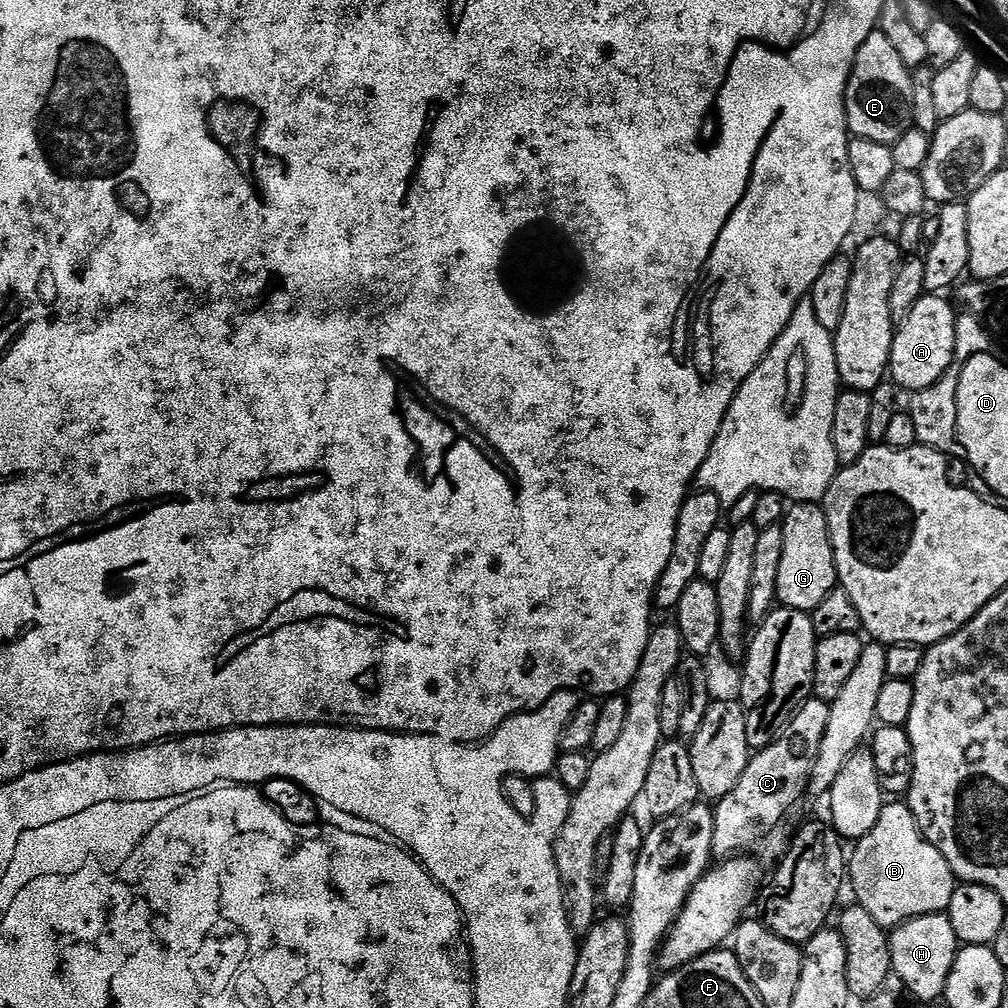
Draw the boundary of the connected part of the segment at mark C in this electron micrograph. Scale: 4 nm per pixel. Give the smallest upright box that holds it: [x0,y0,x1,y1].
[712,700,831,858]

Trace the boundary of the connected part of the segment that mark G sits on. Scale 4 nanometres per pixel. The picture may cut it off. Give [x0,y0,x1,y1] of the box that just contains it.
[776,502,838,614]

